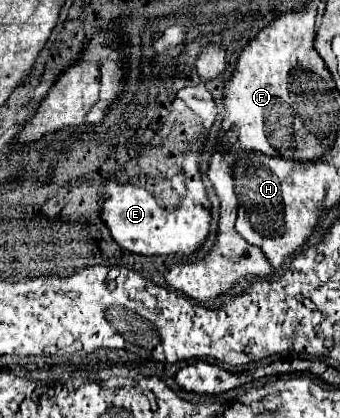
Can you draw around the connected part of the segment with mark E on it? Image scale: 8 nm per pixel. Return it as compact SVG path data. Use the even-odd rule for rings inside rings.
M188 153L184 155L188 195L182 199L180 207L170 213L166 209L158 207L156 199L142 187L116 185L114 181L104 185L104 193L108 193L108 199L106 199L106 209L102 209L102 219L106 221L114 241L122 249L126 249L130 253L138 253L138 255L148 255L148 257L152 257L152 255L190 257L192 253L202 249L202 245L206 243L206 239L210 235L212 203L206 195L198 163L200 163L200 157L188 155Z

